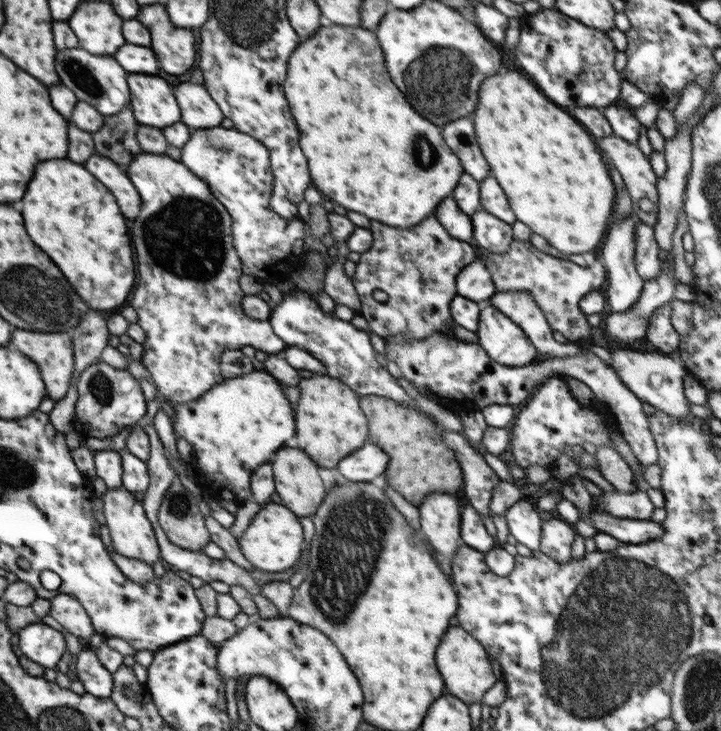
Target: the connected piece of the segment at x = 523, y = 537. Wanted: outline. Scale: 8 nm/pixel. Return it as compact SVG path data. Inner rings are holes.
M524 498L515 502L505 513L510 534L519 544L526 546L530 551L539 551L541 546L542 518L540 518L536 505Z

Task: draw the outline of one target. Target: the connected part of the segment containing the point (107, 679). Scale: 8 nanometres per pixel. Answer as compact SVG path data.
M86 648L78 655L76 663L77 680L83 684L86 693L97 697L110 697L114 688L114 674L100 662L94 648Z

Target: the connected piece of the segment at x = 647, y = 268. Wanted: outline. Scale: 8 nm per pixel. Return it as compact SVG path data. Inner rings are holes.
M640 221L634 227L636 236L635 269L642 279L654 279L660 275L663 264L663 254L655 239L653 228Z

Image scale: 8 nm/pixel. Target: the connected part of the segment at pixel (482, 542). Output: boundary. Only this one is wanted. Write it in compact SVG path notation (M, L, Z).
M472 506L461 508L460 535L464 544L480 553L488 553L497 546L495 537L488 534L479 513Z

